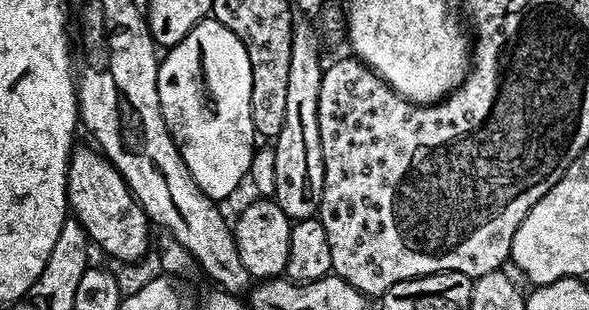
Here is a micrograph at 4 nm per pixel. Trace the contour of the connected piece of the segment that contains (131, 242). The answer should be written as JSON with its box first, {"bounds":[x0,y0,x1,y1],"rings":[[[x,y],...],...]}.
{"bounds":[67,147,153,260],"rings":[[[72,147],[67,167],[67,203],[74,219],[87,231],[88,241],[94,247],[96,244],[105,255],[115,260],[141,259],[147,252],[147,243],[153,240],[143,207],[137,203],[114,164],[102,152],[94,147],[79,147]]]}

